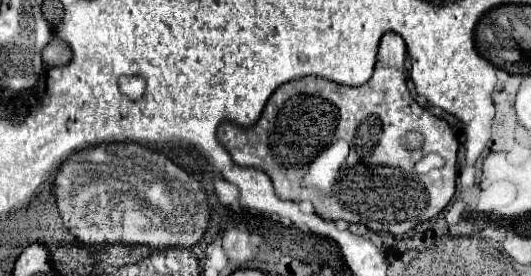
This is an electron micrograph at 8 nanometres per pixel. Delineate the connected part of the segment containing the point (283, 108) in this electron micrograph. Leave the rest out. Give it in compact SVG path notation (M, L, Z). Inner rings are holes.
M387 31L379 45L375 73L365 85L347 87L315 75L283 83L273 91L255 125L241 127L221 123L217 137L237 165L265 171L273 181L277 197L285 201L299 201L307 165L325 147L335 139L347 141L351 145L351 155L327 199L317 205L319 215L333 221L345 219L363 223L381 233L401 235L435 217L451 201L455 193L455 161L459 149L457 137L447 121L435 117L413 99L405 83L405 59L405 41L397 33ZM411 131L423 137L419 149L409 149L405 145L405 135ZM431 151L443 151L445 165L443 169L419 175L415 165Z

